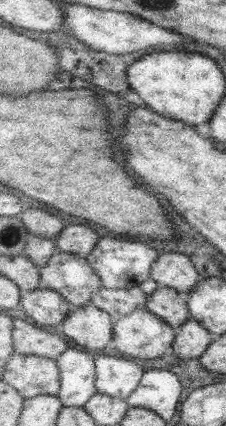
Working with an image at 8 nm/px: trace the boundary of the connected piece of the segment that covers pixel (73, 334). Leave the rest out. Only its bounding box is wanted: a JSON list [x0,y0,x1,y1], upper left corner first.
[61,303,115,351]

